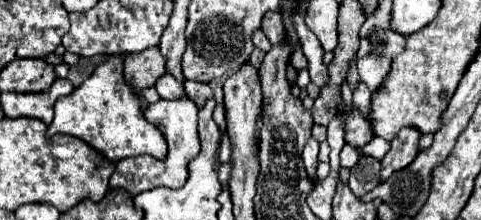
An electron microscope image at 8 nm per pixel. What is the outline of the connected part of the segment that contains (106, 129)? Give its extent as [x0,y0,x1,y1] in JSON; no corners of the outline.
[47,55,167,163]

